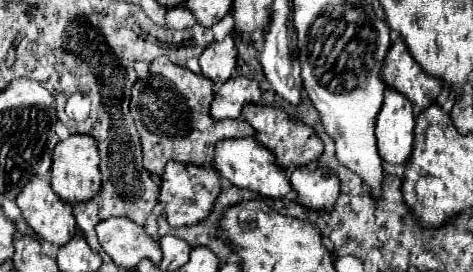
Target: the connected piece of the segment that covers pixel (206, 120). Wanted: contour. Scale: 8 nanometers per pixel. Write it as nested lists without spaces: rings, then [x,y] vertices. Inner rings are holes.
[[[167,56],[151,62],[149,76],[135,80],[131,88],[131,114],[143,144],[143,166],[151,174],[163,174],[169,160],[197,166],[211,166],[217,140],[253,136],[253,128],[245,120],[215,122],[209,116],[213,100],[213,82],[189,68],[173,64]]]

